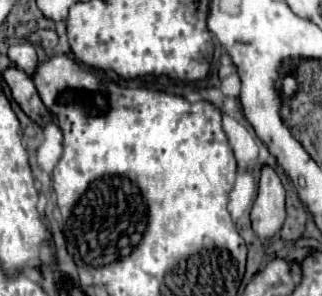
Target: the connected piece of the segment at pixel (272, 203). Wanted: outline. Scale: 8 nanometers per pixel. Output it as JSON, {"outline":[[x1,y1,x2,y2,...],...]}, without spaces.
{"outline":[[263,167,257,199,251,209,251,225,259,241,269,241,285,221,285,189,271,167]]}

